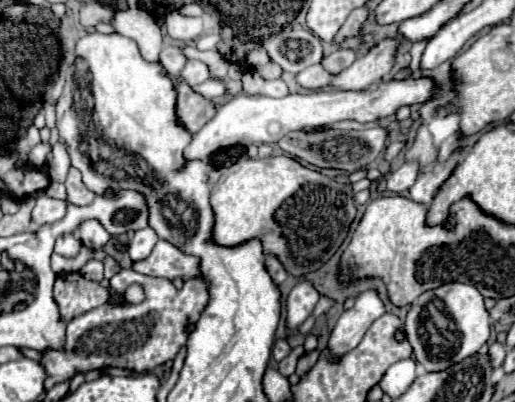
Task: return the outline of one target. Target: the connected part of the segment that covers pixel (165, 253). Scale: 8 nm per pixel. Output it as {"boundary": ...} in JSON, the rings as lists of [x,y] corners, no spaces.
{"boundary":[[[160,239],[156,243],[156,247],[152,249],[152,255],[140,263],[132,265],[134,271],[150,275],[150,277],[162,277],[168,281],[174,279],[202,279],[202,269],[198,263],[198,257],[194,255],[186,255],[184,251],[180,251],[178,247],[174,247],[170,241]]]}

